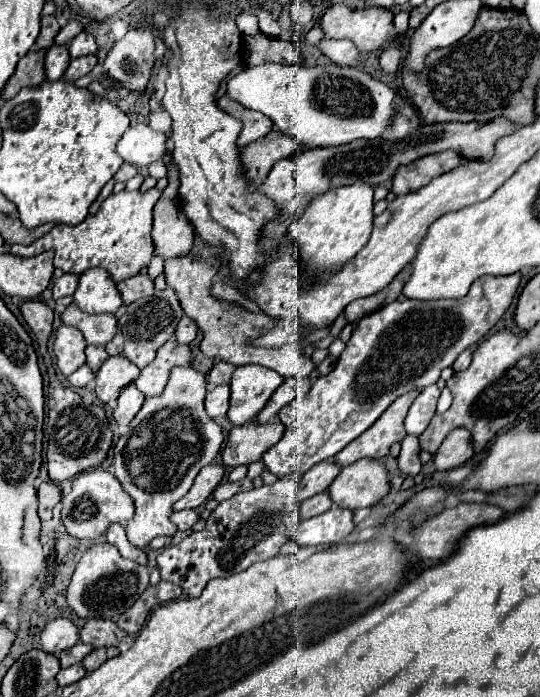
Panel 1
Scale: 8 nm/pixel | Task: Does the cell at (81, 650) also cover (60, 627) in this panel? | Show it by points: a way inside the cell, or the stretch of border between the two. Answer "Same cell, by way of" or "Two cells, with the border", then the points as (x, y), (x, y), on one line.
Two cells, with the border (59, 657), (60, 653), (72, 648), (80, 641)

